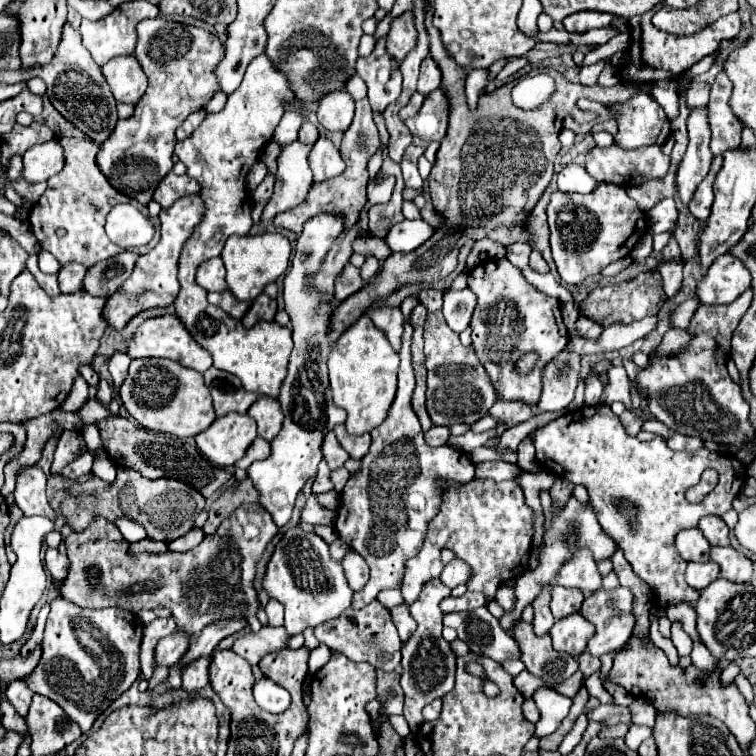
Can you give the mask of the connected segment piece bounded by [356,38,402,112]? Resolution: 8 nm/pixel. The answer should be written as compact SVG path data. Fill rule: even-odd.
M384 38L376 42L368 58L358 58L356 72L368 86L368 100L372 110L384 112L386 106L390 102L396 102L396 98L400 96L400 68L394 56L386 52Z

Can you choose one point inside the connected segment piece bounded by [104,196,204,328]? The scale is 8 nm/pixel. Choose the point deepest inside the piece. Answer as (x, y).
(154, 283)

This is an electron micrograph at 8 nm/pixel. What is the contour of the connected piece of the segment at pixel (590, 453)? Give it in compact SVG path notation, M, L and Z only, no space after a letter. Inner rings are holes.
M606 404L586 406L560 416L532 432L532 442L542 468L546 466L556 476L564 476L572 484L584 484L588 488L590 504L598 512L602 530L624 552L634 574L650 586L654 606L666 610L676 602L686 602L696 608L700 592L690 588L684 580L688 562L676 552L674 536L684 528L698 526L698 520L706 514L722 516L732 508L732 500L740 494L746 478L744 464L734 456L722 456L706 448L698 452L674 452L662 436L652 432L628 436L618 416L614 416ZM706 468L718 472L718 486L702 502L692 504L686 500L684 492L700 480ZM624 502L634 506L634 520L624 514Z

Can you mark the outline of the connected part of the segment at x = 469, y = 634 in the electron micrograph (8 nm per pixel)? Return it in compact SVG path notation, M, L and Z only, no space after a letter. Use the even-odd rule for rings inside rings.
M486 606L470 612L450 612L444 614L444 626L458 632L458 638L468 644L470 652L478 656L488 656L496 662L505 659L519 659L518 642L510 638Z

